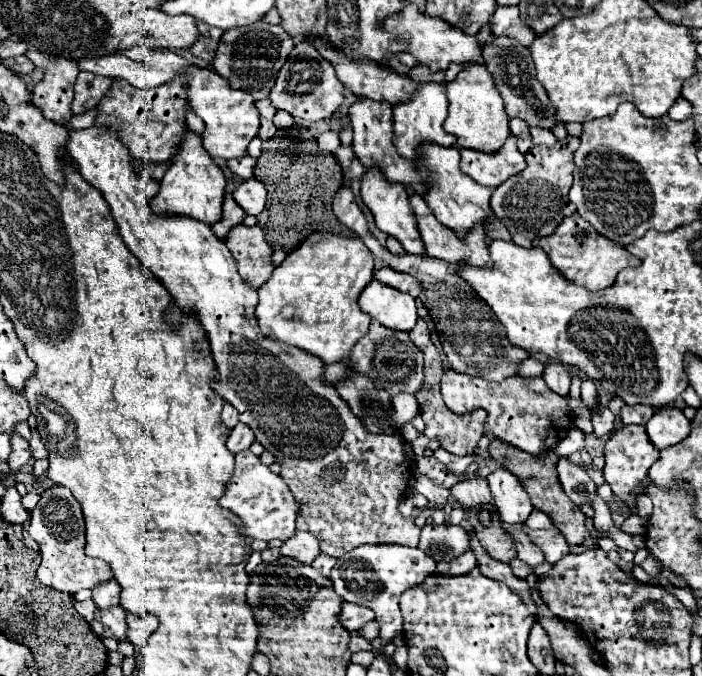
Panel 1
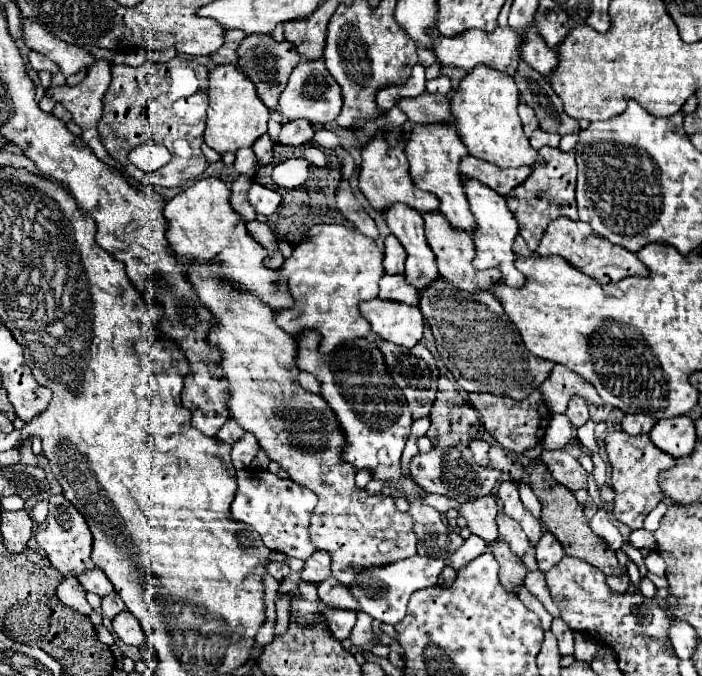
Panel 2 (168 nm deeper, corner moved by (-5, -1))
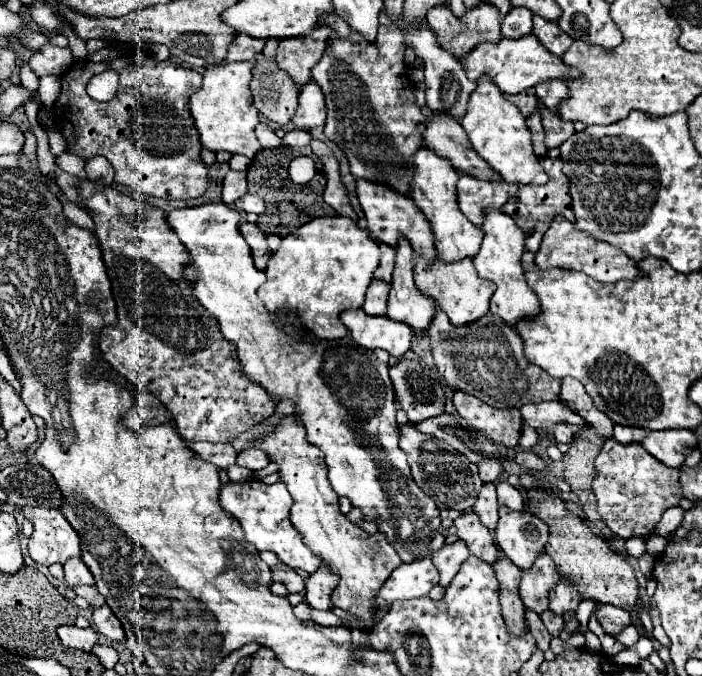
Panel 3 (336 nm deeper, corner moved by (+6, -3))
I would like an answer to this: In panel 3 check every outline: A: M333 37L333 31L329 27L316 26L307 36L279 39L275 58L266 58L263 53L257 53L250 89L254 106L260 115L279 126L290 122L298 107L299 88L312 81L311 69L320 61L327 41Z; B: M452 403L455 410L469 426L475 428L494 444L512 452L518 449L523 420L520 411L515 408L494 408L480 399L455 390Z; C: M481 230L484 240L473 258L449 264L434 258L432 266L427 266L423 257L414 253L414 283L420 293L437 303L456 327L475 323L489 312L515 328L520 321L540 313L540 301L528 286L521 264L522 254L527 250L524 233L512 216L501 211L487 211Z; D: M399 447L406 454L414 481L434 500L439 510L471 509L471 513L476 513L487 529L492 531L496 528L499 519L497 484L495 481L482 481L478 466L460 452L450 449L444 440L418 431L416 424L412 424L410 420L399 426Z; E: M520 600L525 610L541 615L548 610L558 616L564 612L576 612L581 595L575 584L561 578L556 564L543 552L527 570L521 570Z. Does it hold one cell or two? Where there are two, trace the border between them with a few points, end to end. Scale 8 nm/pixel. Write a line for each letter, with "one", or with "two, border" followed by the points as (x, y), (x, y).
A: two, border (275, 58), (275, 63), (299, 87)
B: one
C: two, border (473, 258), (476, 273), (490, 279), (496, 287), (489, 301), (489, 311)
D: two, border (483, 481), (477, 495), (471, 508)
E: two, border (561, 578), (556, 582), (548, 595), (549, 609)

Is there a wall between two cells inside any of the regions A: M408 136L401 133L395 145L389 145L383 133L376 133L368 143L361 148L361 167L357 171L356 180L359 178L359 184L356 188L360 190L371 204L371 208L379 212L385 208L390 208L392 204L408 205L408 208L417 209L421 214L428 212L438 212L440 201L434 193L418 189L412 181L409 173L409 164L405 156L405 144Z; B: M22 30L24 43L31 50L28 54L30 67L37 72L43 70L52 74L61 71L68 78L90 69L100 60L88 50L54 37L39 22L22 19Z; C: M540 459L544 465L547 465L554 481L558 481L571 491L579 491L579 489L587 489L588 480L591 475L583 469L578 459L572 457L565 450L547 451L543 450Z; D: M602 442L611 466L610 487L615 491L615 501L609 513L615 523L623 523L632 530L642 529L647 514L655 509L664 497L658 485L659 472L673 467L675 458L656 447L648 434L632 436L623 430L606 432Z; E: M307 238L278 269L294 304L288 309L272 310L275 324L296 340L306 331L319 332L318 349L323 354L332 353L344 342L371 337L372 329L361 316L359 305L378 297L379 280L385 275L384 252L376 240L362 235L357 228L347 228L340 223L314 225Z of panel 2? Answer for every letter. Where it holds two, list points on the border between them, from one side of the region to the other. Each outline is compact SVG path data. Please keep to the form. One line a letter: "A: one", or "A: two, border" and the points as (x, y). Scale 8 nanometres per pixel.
A: one
B: two, border (31, 50), (37, 50), (50, 58), (60, 70)
C: one
D: one
E: one

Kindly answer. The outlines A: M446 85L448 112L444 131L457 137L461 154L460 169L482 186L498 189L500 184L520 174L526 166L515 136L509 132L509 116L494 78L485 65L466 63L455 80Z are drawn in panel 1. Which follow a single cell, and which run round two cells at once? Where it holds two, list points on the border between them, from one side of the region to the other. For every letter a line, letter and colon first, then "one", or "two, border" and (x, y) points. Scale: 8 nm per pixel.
A: two, border (509, 134), (504, 145), (492, 154), (469, 148), (459, 149)

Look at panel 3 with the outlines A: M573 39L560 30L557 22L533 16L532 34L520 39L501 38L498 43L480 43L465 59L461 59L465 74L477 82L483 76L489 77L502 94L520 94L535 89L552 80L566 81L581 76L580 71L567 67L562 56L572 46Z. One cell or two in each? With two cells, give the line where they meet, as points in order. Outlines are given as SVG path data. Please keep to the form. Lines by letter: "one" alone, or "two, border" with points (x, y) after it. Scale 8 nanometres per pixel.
A: two, border (532, 34), (555, 56), (561, 58)

